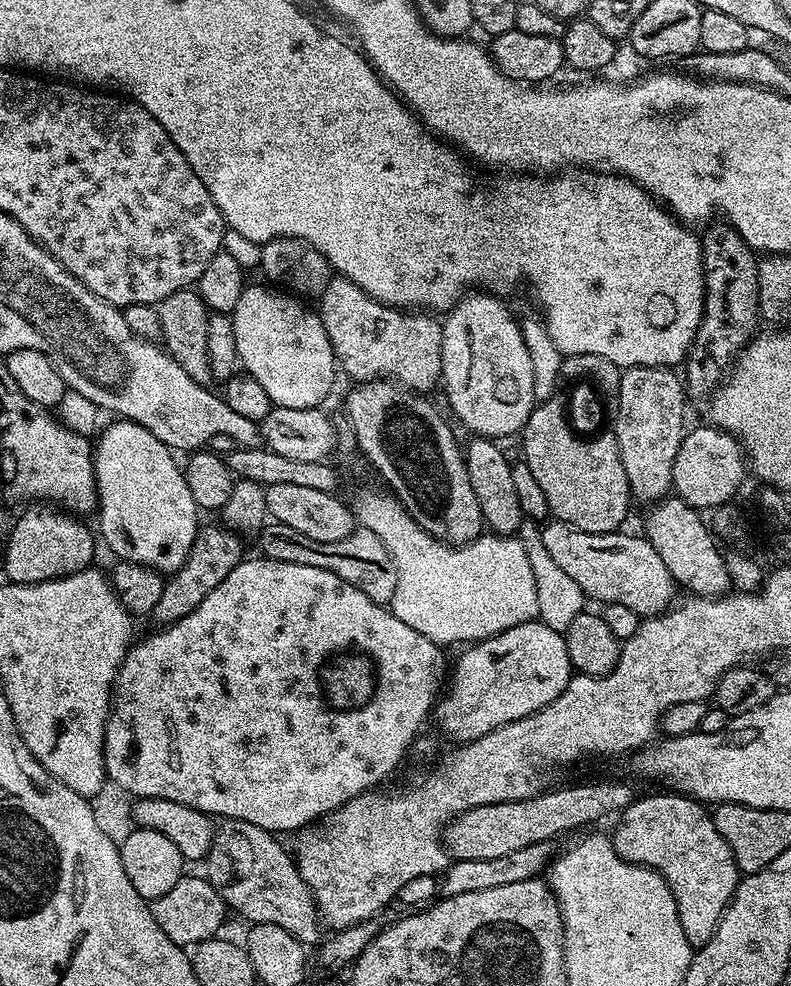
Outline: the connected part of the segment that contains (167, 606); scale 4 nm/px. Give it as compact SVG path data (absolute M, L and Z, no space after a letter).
M212 524L206 525L205 528L203 525L197 531L196 541L186 562L164 581L162 595L150 614L150 620L153 620L156 626L167 626L186 618L186 614L197 608L225 580L226 574L230 574L230 570L234 570L234 566L238 566L240 561L245 559L246 552L240 545L241 537L233 531L221 531Z

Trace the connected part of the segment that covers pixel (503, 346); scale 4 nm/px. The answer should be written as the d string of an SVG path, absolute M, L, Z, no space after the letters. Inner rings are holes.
M476 290L459 300L442 320L442 389L448 395L452 412L466 427L480 438L512 436L523 429L534 407L534 382L531 380L531 364L526 342L523 341L519 323L512 321L512 312L501 297Z

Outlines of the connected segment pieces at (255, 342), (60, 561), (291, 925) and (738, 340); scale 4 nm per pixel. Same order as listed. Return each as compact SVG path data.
M260 284L245 286L238 306L230 314L238 341L239 367L258 378L275 407L320 408L332 392L336 368L338 372L335 347L313 309L303 308L295 295Z
M28 506L16 520L4 548L4 572L13 584L41 584L69 576L89 567L96 552L97 537L67 511L52 506Z
M221 819L212 833L212 845L206 857L206 878L214 890L218 890L225 905L231 911L233 908L238 915L245 916L248 922L273 923L288 931L304 946L315 945L321 939L322 925L316 900L306 882L302 882L289 849L287 852L276 840L279 839L262 826Z
M726 222L711 225L701 235L704 268L704 312L695 342L685 361L684 381L692 397L709 395L723 383L736 356L757 333L760 323L759 261L736 228Z

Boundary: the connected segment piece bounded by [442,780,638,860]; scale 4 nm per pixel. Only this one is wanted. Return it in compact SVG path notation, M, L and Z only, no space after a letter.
M602 780L598 784L572 784L569 788L556 788L553 792L542 790L537 796L514 802L494 802L490 806L474 806L458 814L444 825L442 839L444 849L452 860L473 860L474 858L502 858L505 854L514 854L522 846L543 844L554 840L554 836L580 828L603 816L615 817L628 808L637 799L635 792L624 780Z

